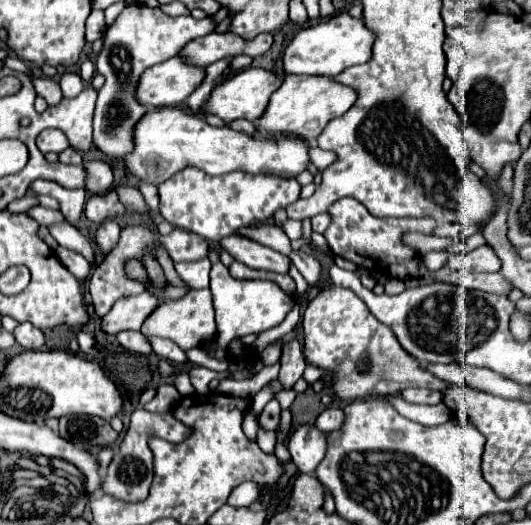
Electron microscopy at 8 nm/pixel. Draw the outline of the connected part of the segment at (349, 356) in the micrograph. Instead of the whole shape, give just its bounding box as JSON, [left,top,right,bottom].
[302,284,460,408]

